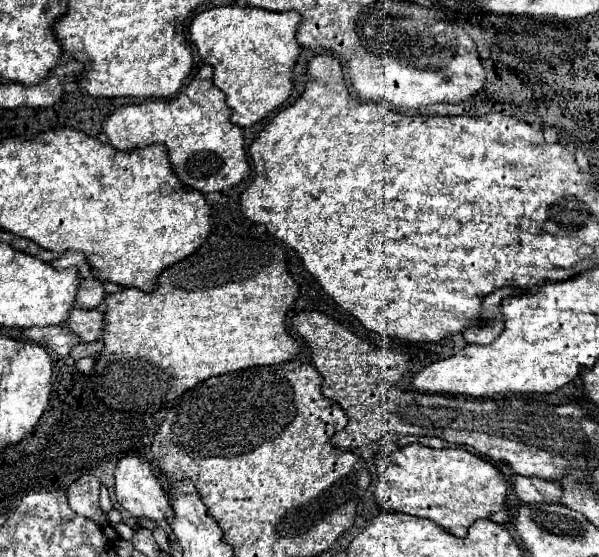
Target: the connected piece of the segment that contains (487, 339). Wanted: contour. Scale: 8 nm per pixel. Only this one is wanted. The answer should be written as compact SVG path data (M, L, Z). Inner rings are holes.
M496 320L490 326L476 326L476 328L466 328L462 332L462 338L466 344L490 344L494 338L500 336L504 330L504 322Z

